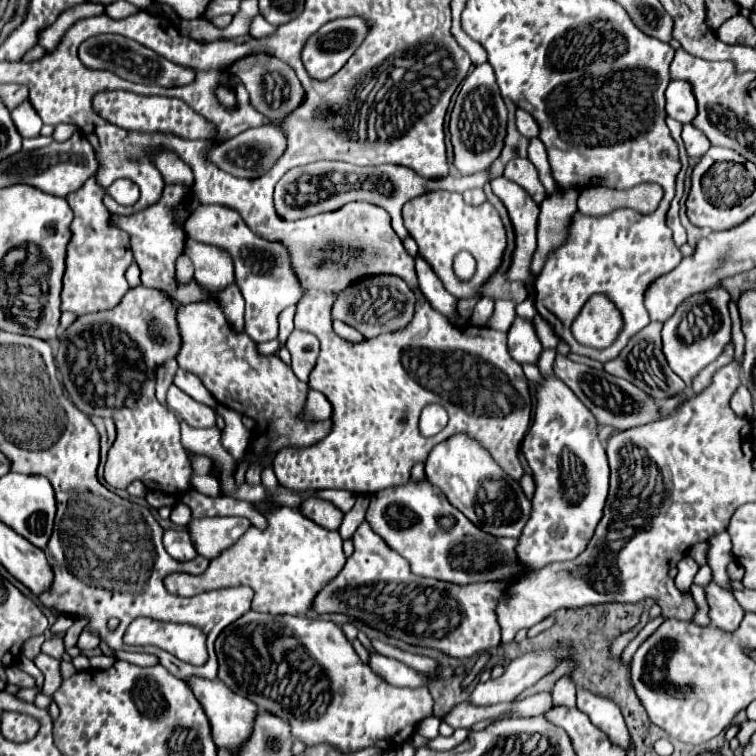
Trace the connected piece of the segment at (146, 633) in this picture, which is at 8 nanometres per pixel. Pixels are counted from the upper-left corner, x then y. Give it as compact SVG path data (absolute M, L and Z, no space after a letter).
M135 618L128 626L123 641L126 645L157 646L193 666L203 666L207 662L205 634L191 624Z

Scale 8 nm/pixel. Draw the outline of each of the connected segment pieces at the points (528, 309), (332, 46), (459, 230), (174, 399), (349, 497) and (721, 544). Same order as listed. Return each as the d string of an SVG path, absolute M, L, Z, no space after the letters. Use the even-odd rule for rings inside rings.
M533 296L527 298L525 302L517 304L517 316L523 320L531 320L535 316L535 306L533 306Z
M347 16L347 18L337 18L327 22L325 26L321 26L319 32L315 32L311 36L311 40L307 42L307 46L303 48L303 64L309 72L311 78L317 80L327 80L329 76L333 76L339 68L343 68L343 64L351 58L351 54L361 46L361 42L367 38L369 34L369 22L361 16Z
M437 190L409 200L403 206L403 220L409 236L419 246L421 258L433 268L446 290L458 300L478 295L479 289L501 265L507 238L501 218L489 202L483 202L481 206L467 206L461 194ZM461 250L467 250L477 262L475 274L467 282L461 282L453 272L453 258Z
M175 384L167 392L167 406L179 414L183 422L187 422L191 428L211 428L215 426L215 410L195 402L191 396L187 396L183 390L179 390Z
M321 490L314 496L329 500L330 502L333 502L335 506L341 506L341 510L343 510L343 512L351 510L351 508L353 508L353 504L355 504L355 500L357 500L357 496L355 496L353 492L347 492L347 490Z
M723 532L721 536L715 536L715 538L709 538L709 566L713 570L713 582L717 582L721 588L727 588L729 592L733 592L731 588L731 580L727 576L727 570L725 566L729 562L733 562L733 552L731 552L731 540L729 540L729 534Z

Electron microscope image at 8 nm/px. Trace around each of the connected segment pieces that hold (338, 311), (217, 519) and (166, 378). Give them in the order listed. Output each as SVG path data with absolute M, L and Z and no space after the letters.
M377 274L377 276L365 276L357 282L351 282L345 290L341 290L335 296L331 312L333 318L343 318L345 324L359 330L365 338L373 338L383 332L393 332L397 328L407 326L413 316L413 306L415 306L415 294L401 278Z
M213 516L213 518L191 518L187 532L193 538L197 554L205 558L215 558L221 550L237 542L237 538L249 528L249 520L239 516Z
M167 360L163 366L159 366L156 370L156 389L155 395L161 404L165 404L165 392L167 388L173 384L175 372L177 372L177 362L175 360Z

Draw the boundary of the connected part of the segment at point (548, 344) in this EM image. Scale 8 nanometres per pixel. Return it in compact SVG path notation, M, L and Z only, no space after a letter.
M537 314L535 318L533 318L533 326L535 326L535 330L537 330L537 338L541 340L541 344L545 346L545 348L557 348L557 344L559 344L559 338L555 336L555 332L553 332L553 328Z

